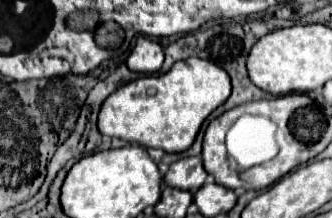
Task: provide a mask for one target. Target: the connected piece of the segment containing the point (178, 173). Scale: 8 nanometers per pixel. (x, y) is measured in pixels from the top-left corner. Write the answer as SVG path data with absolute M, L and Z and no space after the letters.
M199 156L183 158L175 164L171 164L169 172L163 176L163 182L167 186L187 190L187 192L197 192L205 184L205 180L207 180L207 172L205 172Z

